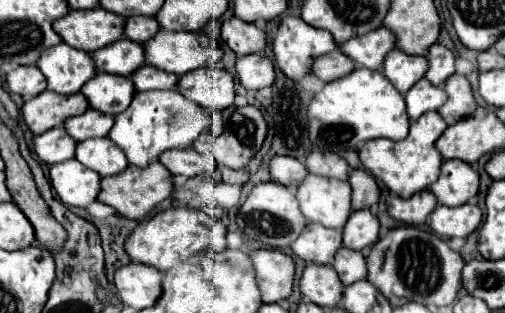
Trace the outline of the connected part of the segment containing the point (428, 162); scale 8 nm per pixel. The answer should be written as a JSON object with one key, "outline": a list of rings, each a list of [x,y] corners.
{"outline":[[[438,112],[422,114],[416,122],[410,124],[410,134],[404,140],[398,140],[398,142],[388,138],[368,140],[360,150],[360,162],[378,180],[382,180],[392,194],[400,198],[410,198],[420,190],[428,190],[430,184],[436,182],[442,166],[442,156],[434,148],[434,142],[440,138],[444,130],[446,130],[446,124]]]}

